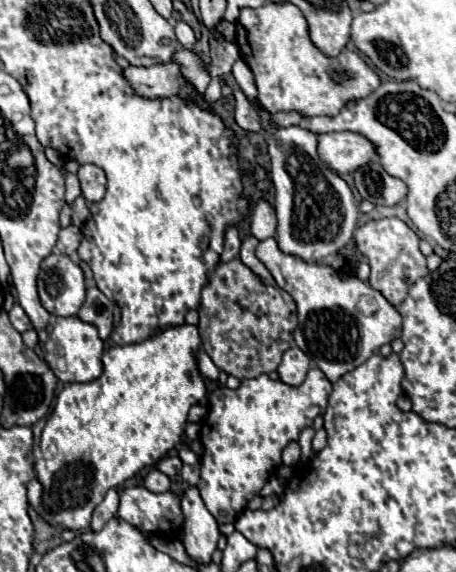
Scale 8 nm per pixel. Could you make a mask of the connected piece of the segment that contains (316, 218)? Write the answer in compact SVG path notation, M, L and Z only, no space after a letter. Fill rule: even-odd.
M274 126L268 138L268 154L272 164L270 178L276 188L274 210L278 216L280 250L306 262L318 262L344 248L356 230L360 212L348 184L318 158L316 134L300 126ZM278 144L288 146L288 150L280 150Z

